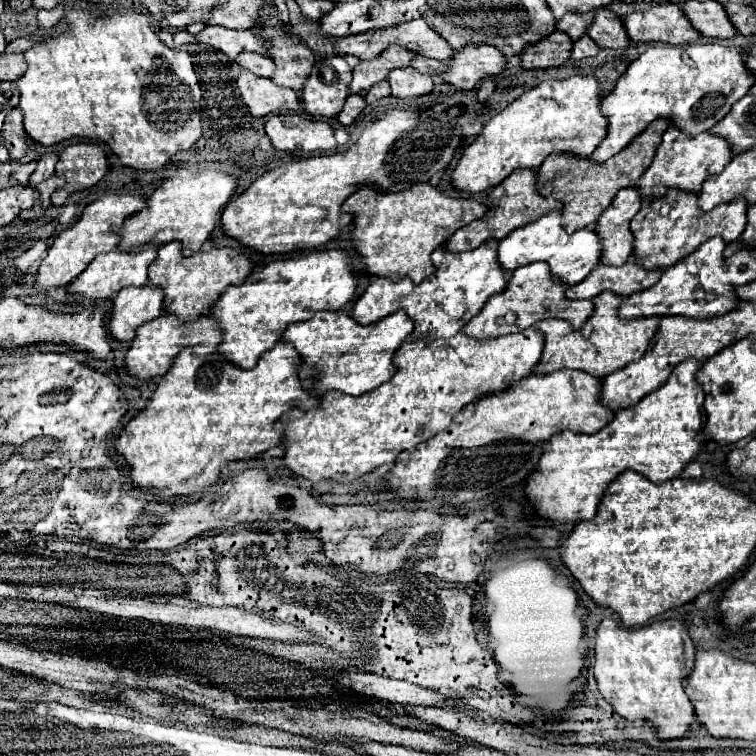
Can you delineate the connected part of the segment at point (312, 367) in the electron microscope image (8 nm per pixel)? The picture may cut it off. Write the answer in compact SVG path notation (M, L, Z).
M318 311L304 323L292 323L282 341L292 343L302 365L298 369L300 383L308 393L326 393L330 389L346 395L364 395L386 383L396 371L392 357L396 349L410 337L414 323L406 313L392 313L376 325L360 325L350 315L340 311Z

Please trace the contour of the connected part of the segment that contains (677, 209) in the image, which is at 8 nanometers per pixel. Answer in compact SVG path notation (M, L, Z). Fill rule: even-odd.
M670 189L666 197L652 201L648 209L640 209L640 213L630 221L630 231L634 235L632 253L646 269L668 269L682 261L690 251L696 251L696 247L710 237L722 237L726 243L736 241L746 227L746 209L746 201L732 201L704 213L698 209L698 197L694 193Z

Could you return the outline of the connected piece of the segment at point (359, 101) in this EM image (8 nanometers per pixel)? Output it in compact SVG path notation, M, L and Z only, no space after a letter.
M350 95L346 99L346 105L342 109L342 113L338 115L338 121L342 125L352 125L356 121L356 117L362 113L362 109L366 107L366 101L362 95Z

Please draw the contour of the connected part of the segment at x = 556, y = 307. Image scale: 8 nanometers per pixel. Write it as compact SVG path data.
M530 263L526 267L520 267L512 273L512 279L508 281L506 289L500 295L492 295L488 299L488 303L482 307L482 311L478 315L474 315L470 319L468 325L462 327L464 335L472 337L472 339L492 339L498 337L500 325L498 319L502 319L506 313L514 313L516 315L516 329L524 331L528 327L532 327L536 321L542 319L564 319L572 325L572 329L580 329L580 325L592 315L592 303L590 301L570 301L564 297L566 285L562 283L554 283L550 273L548 273L548 265L546 263Z

